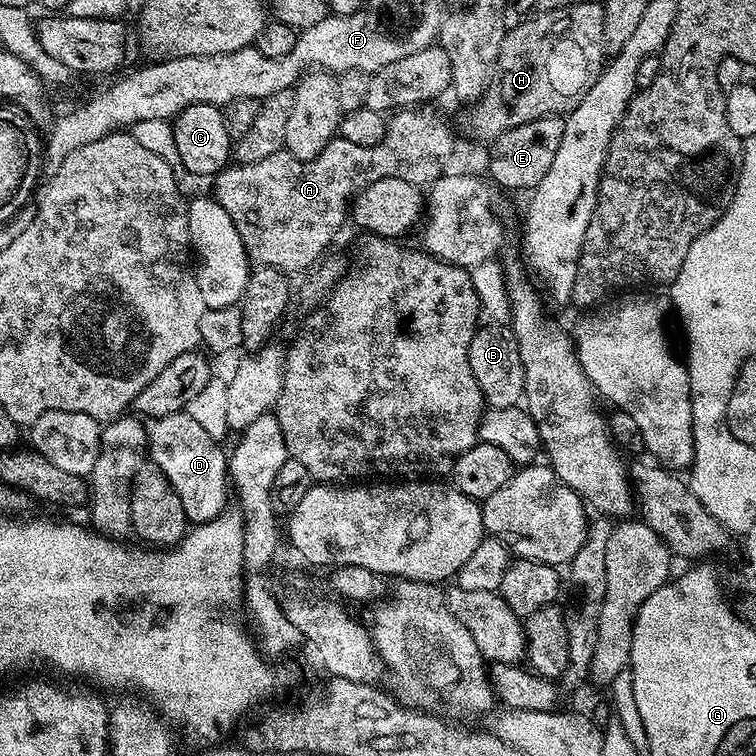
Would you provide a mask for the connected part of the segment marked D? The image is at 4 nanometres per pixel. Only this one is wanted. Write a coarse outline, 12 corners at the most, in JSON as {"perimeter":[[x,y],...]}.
{"perimeter":[[187,410],[153,419],[147,455],[193,525],[225,511],[229,457]]}

